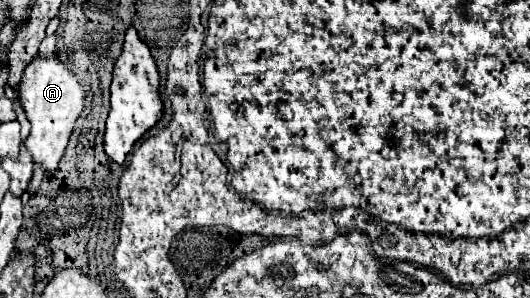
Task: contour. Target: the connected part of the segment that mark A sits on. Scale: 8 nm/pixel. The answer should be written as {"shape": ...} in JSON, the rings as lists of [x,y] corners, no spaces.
{"shape":[[[57,55],[35,57],[27,65],[19,83],[19,101],[27,113],[27,119],[31,121],[31,133],[25,139],[25,145],[31,151],[35,165],[41,165],[43,169],[55,169],[85,105],[85,87],[81,85],[81,79],[67,69]]]}

